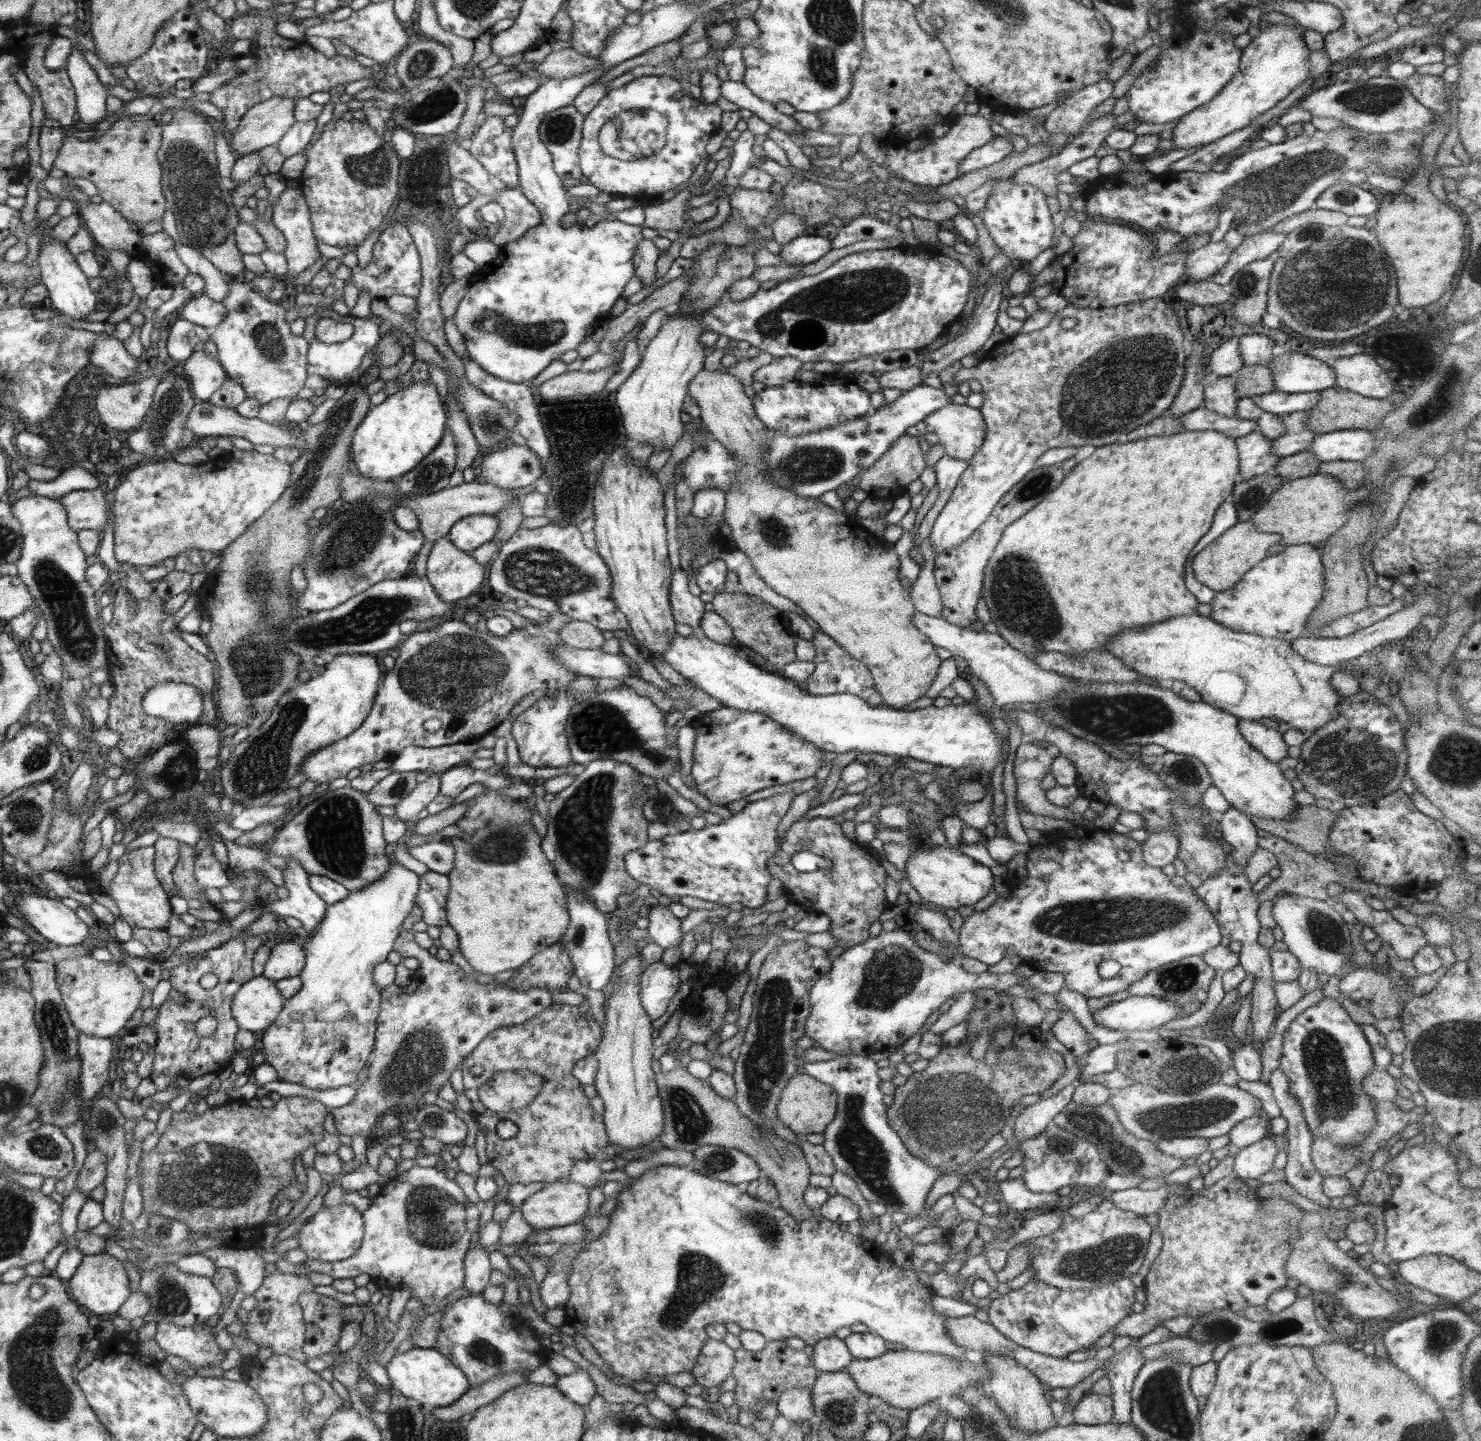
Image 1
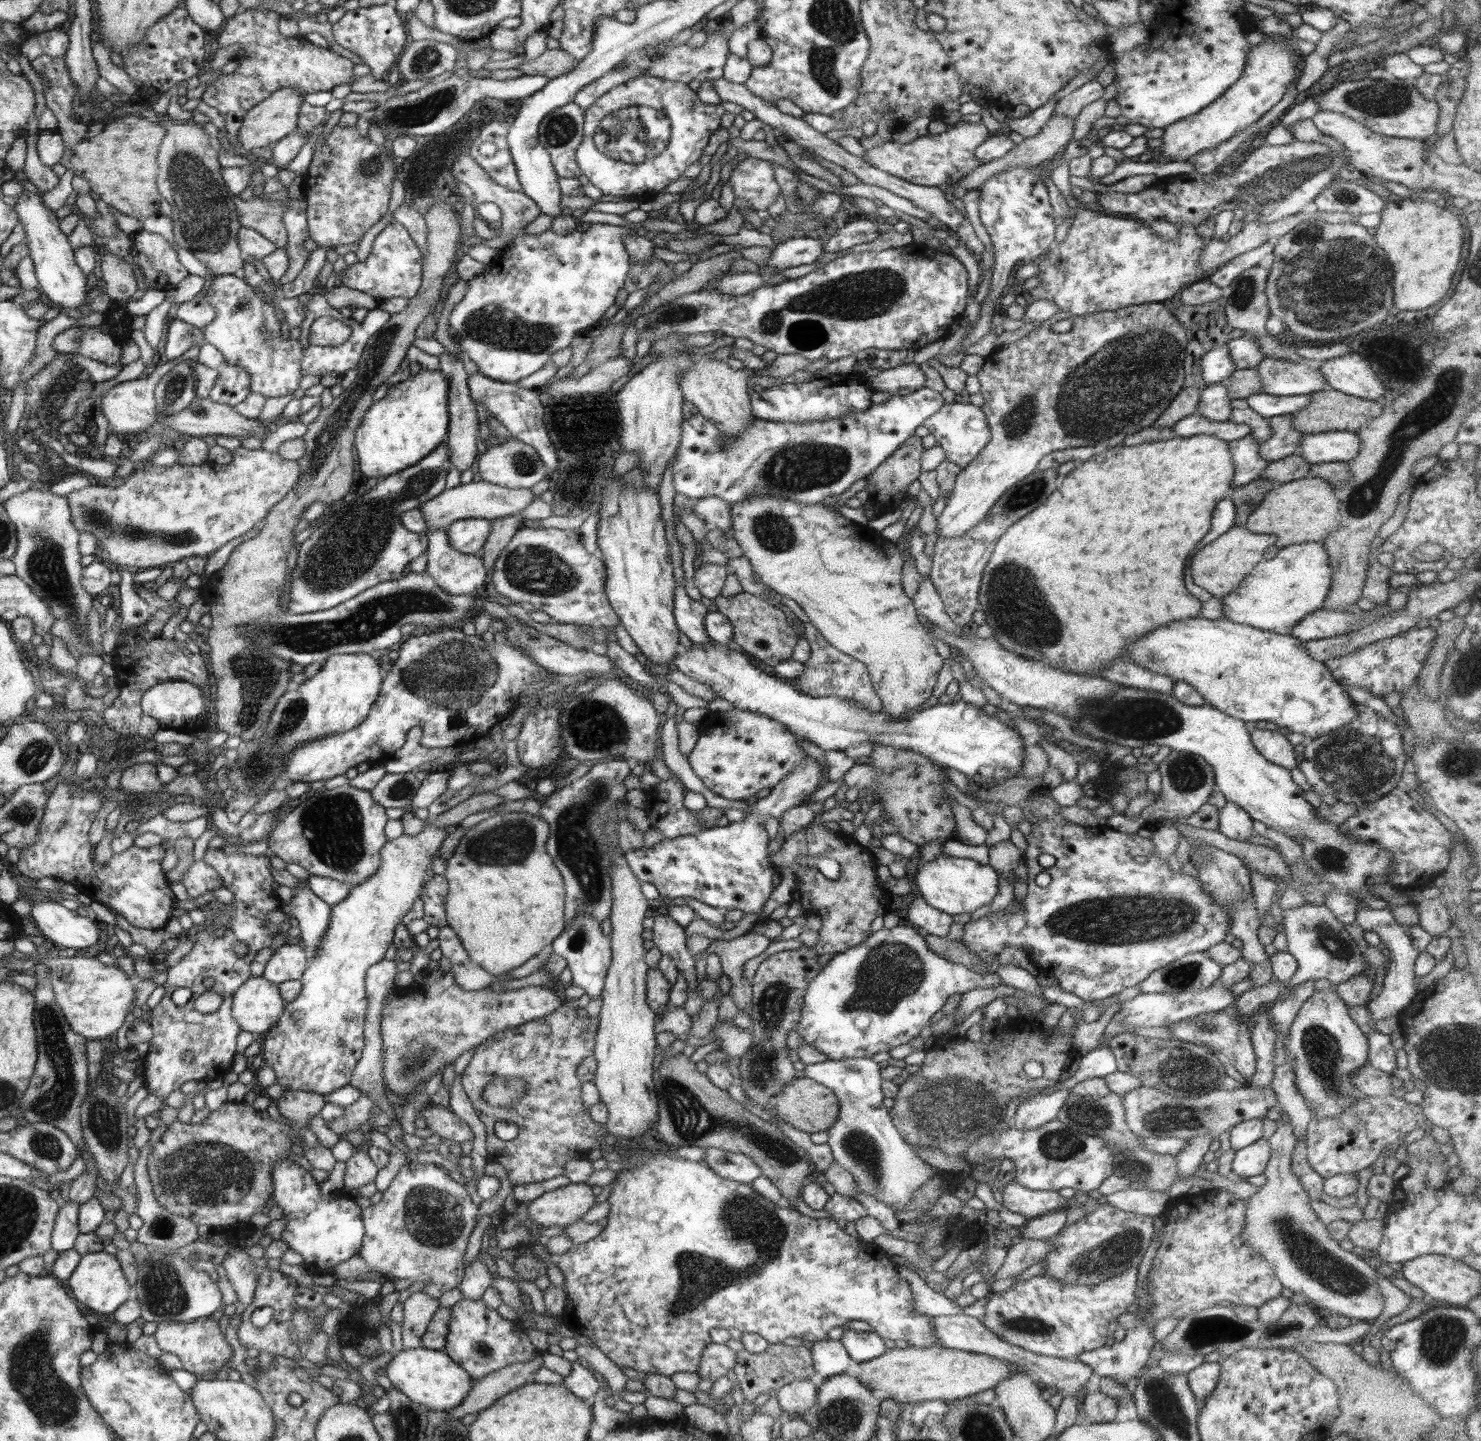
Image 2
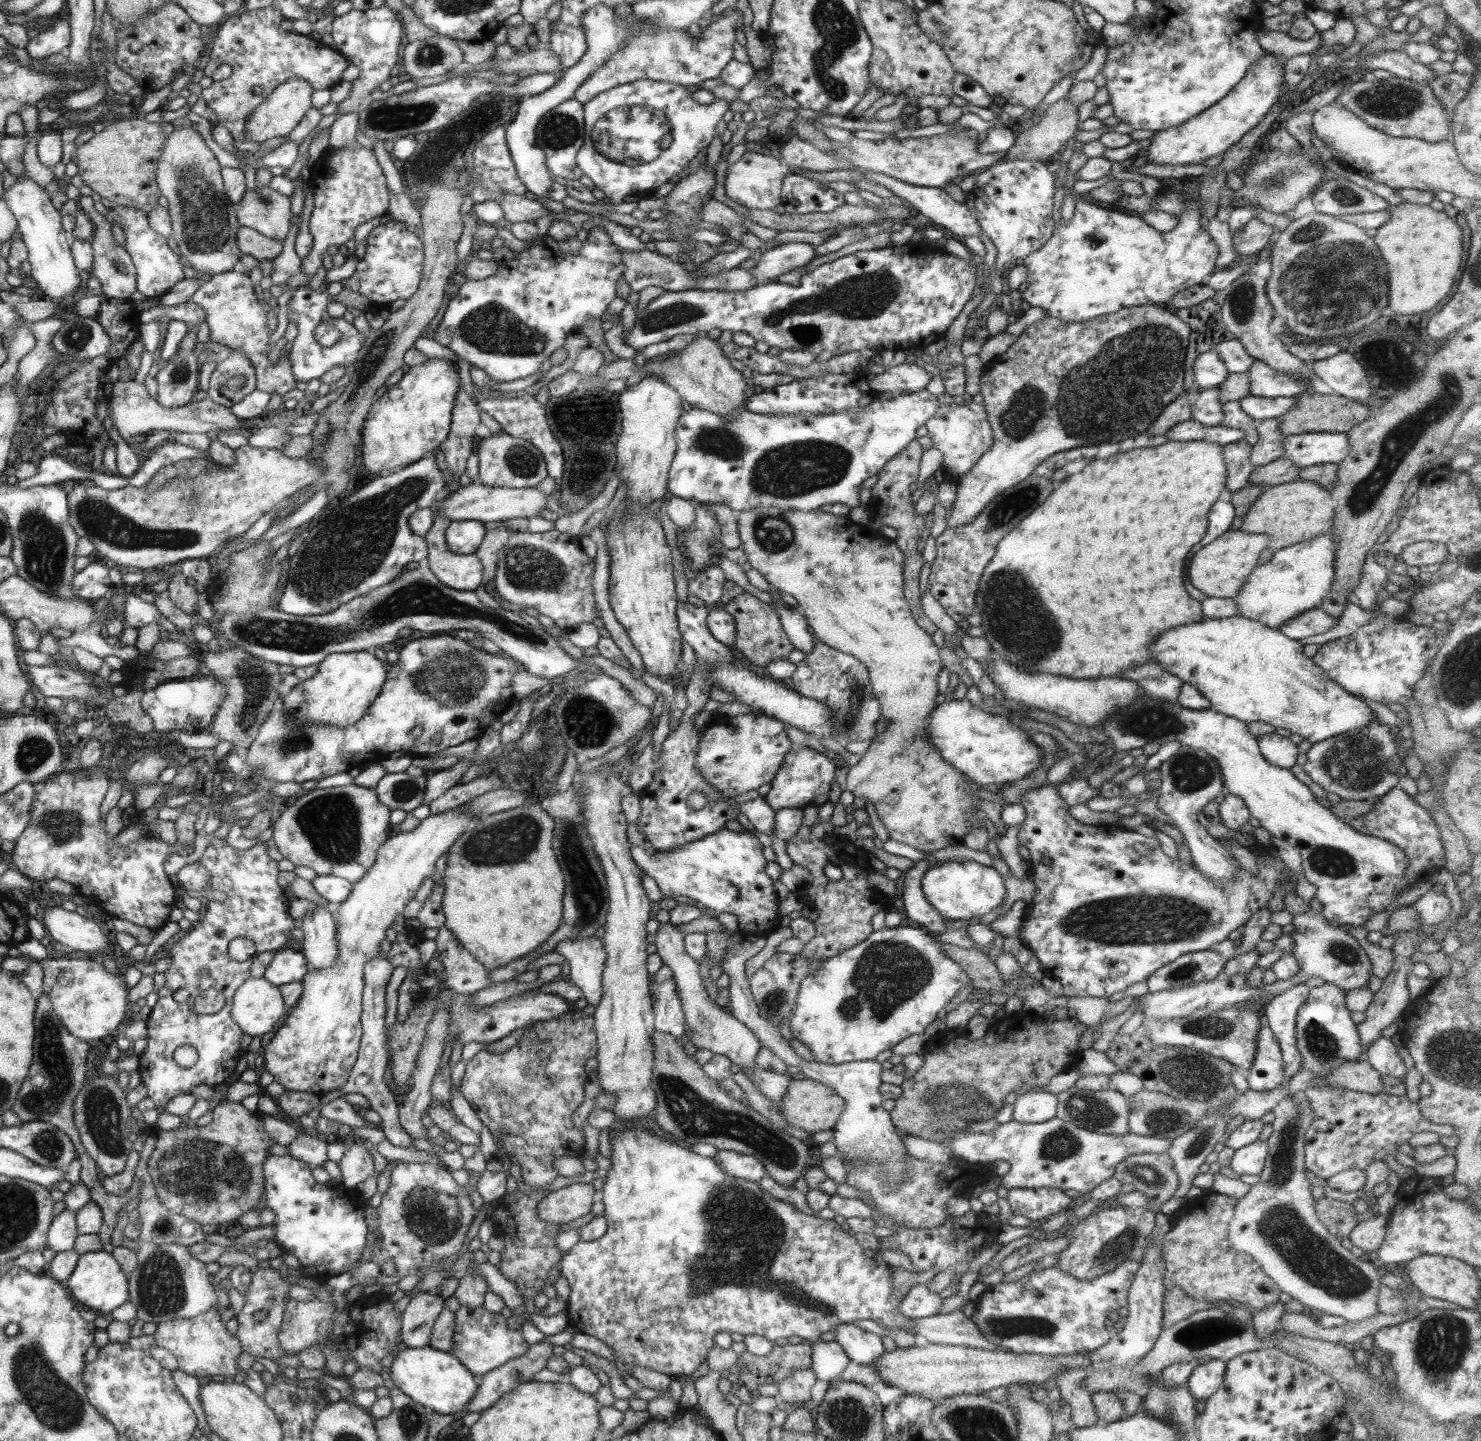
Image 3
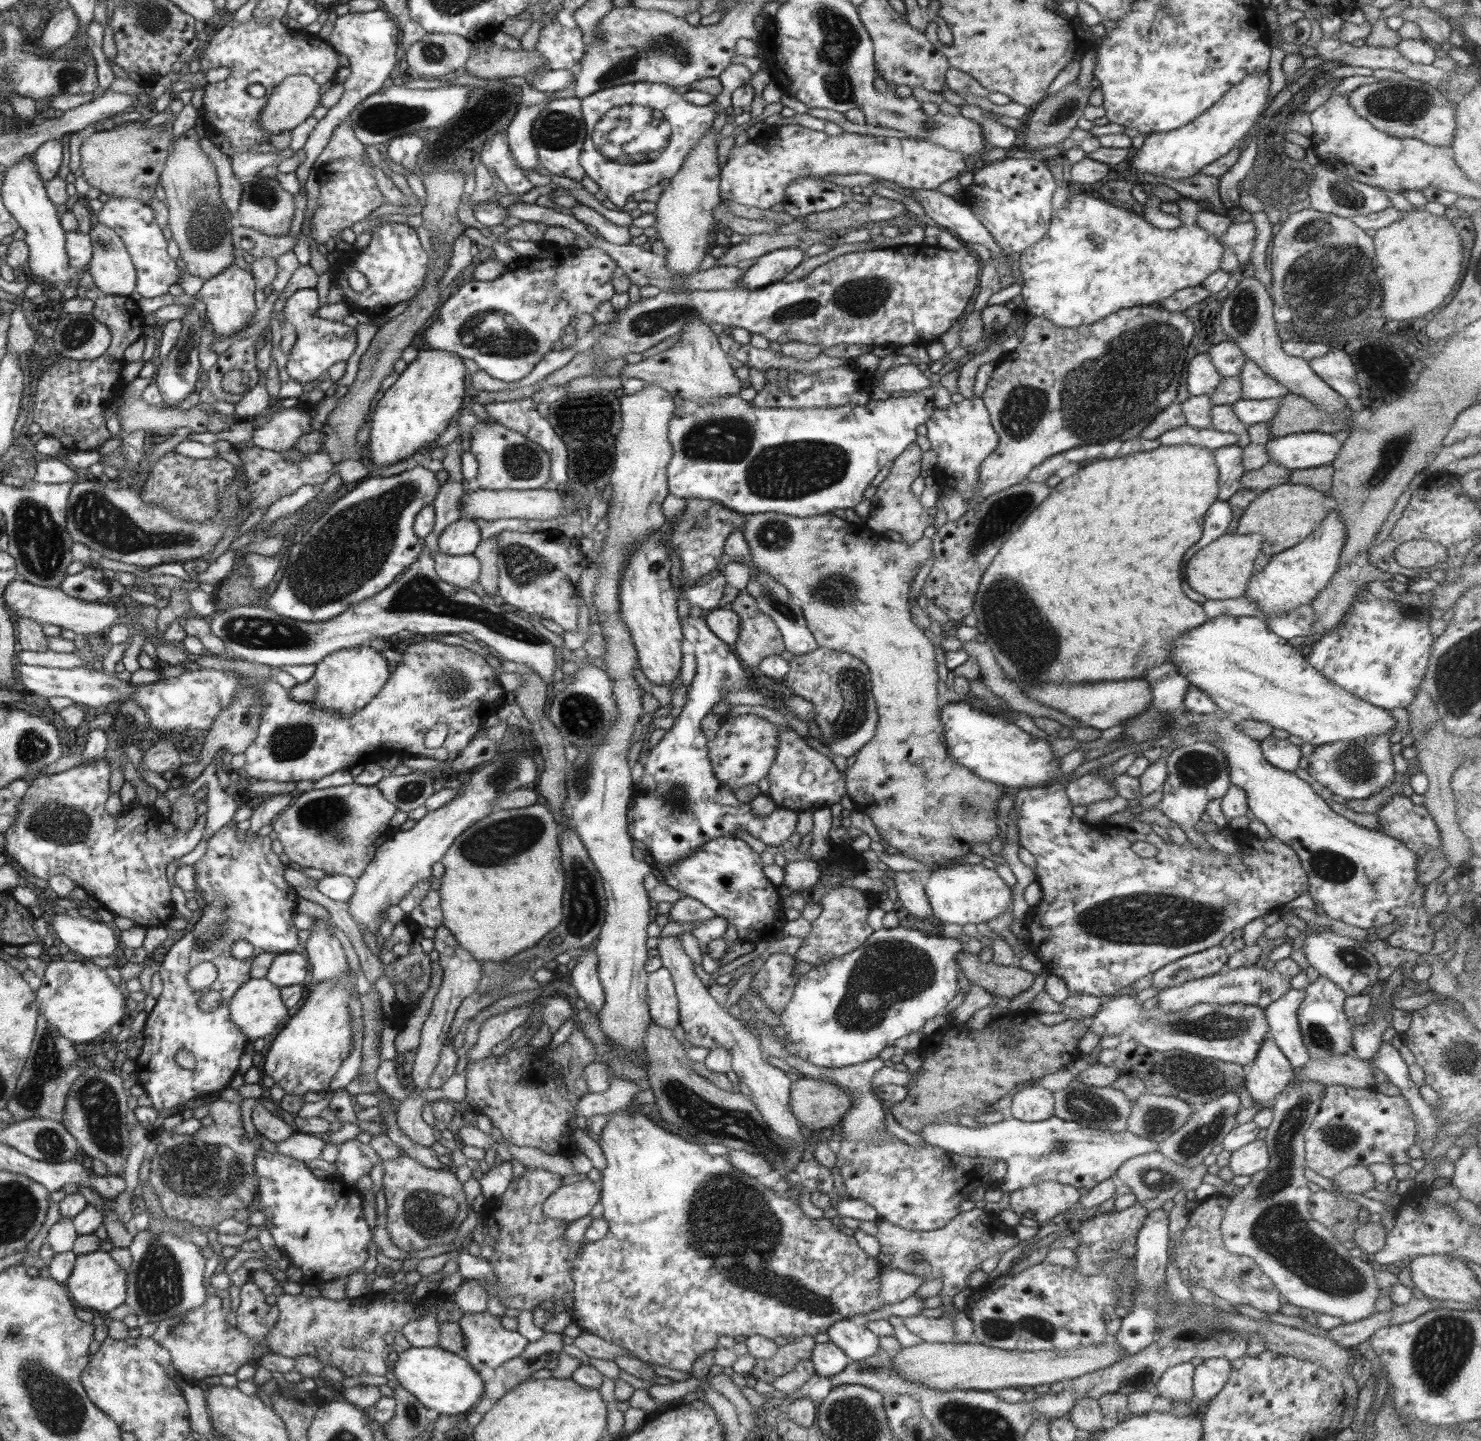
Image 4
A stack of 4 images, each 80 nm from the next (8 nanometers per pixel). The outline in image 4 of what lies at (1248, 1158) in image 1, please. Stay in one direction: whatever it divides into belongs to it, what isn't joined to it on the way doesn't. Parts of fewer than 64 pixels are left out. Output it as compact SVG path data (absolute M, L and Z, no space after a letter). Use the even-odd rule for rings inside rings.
M1256 1139L1254 1142L1240 1147L1240 1150L1231 1152L1227 1166L1238 1176L1252 1176L1264 1170L1270 1162L1270 1153L1267 1144L1263 1140Z

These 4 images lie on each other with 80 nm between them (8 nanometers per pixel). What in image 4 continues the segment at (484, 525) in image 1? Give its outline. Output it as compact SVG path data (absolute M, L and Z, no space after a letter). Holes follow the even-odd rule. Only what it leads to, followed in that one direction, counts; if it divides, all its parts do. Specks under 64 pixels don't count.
M462 518L443 529L439 547L442 552L448 554L472 554L482 539L476 521Z

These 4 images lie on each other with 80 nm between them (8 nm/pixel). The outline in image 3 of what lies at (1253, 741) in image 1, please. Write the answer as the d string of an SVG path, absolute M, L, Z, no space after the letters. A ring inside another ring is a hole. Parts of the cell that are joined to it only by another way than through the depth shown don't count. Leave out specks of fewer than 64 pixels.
M1272 732L1257 736L1257 739L1260 752L1268 762L1287 769L1296 764L1298 745L1288 737Z

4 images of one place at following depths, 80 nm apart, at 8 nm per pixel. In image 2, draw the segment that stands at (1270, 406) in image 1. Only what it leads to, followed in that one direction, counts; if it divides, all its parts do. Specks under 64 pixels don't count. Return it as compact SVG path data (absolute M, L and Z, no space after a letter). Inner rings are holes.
M1254 394L1246 398L1250 408L1263 417L1272 418L1282 415L1292 415L1300 412L1310 404L1310 395L1304 396L1272 396L1272 394Z

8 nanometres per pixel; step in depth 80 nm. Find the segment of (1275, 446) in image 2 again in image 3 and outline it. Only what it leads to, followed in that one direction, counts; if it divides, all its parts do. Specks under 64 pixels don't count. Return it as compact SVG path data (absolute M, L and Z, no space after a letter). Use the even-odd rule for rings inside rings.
M1275 418L1260 421L1257 428L1259 439L1250 451L1250 462L1255 467L1274 462L1285 454L1283 442L1287 434L1281 431L1279 422L1281 420Z

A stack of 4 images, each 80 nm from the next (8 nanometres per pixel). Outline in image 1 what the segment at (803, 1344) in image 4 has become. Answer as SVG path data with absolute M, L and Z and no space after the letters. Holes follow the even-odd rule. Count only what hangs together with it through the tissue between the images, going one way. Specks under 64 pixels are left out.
M769 1341L764 1350L752 1352L744 1348L735 1351L736 1364L731 1375L736 1380L734 1388L734 1404L739 1410L750 1410L756 1413L756 1406L763 1400L772 1403L780 1398L780 1395L791 1388L804 1388L812 1386L817 1377L818 1370L813 1361L804 1350L792 1350L785 1341Z

